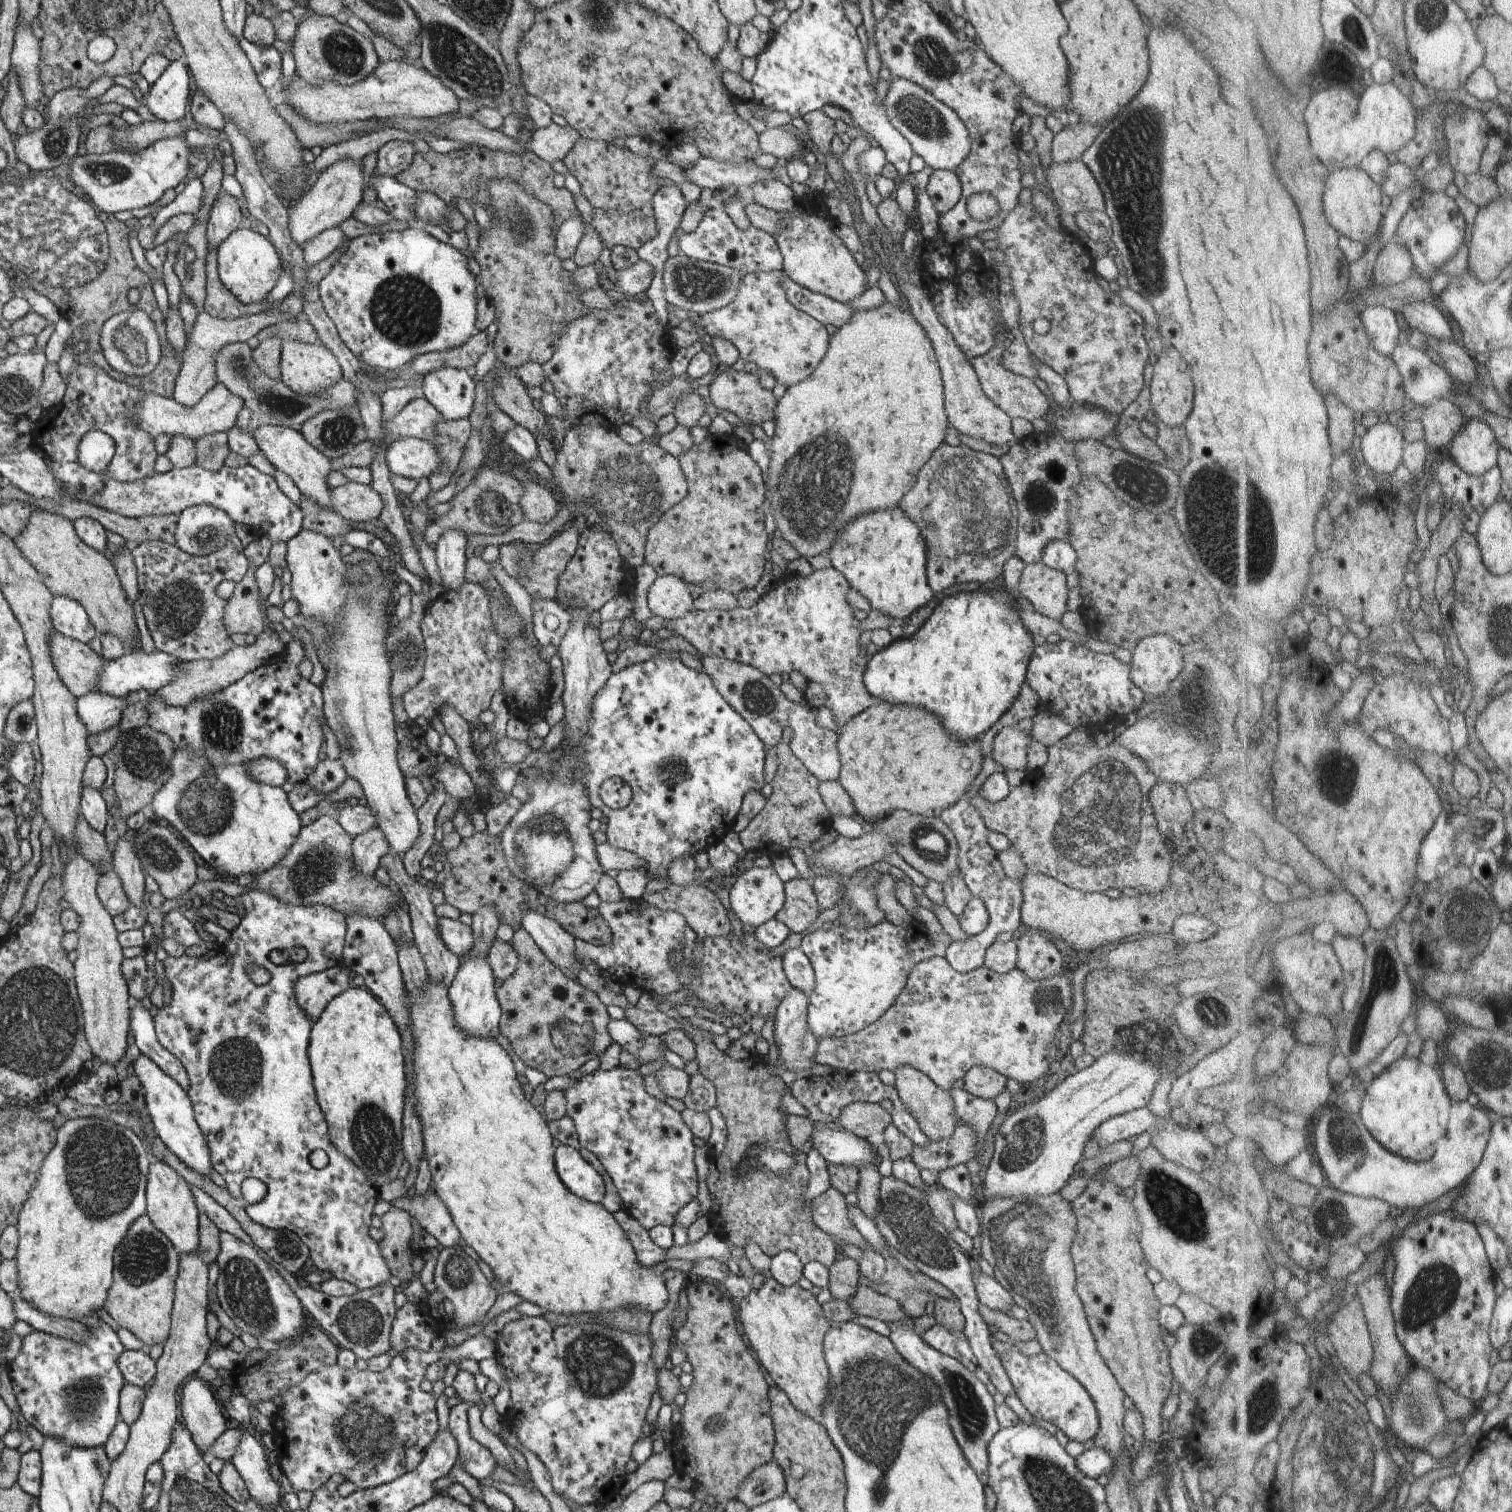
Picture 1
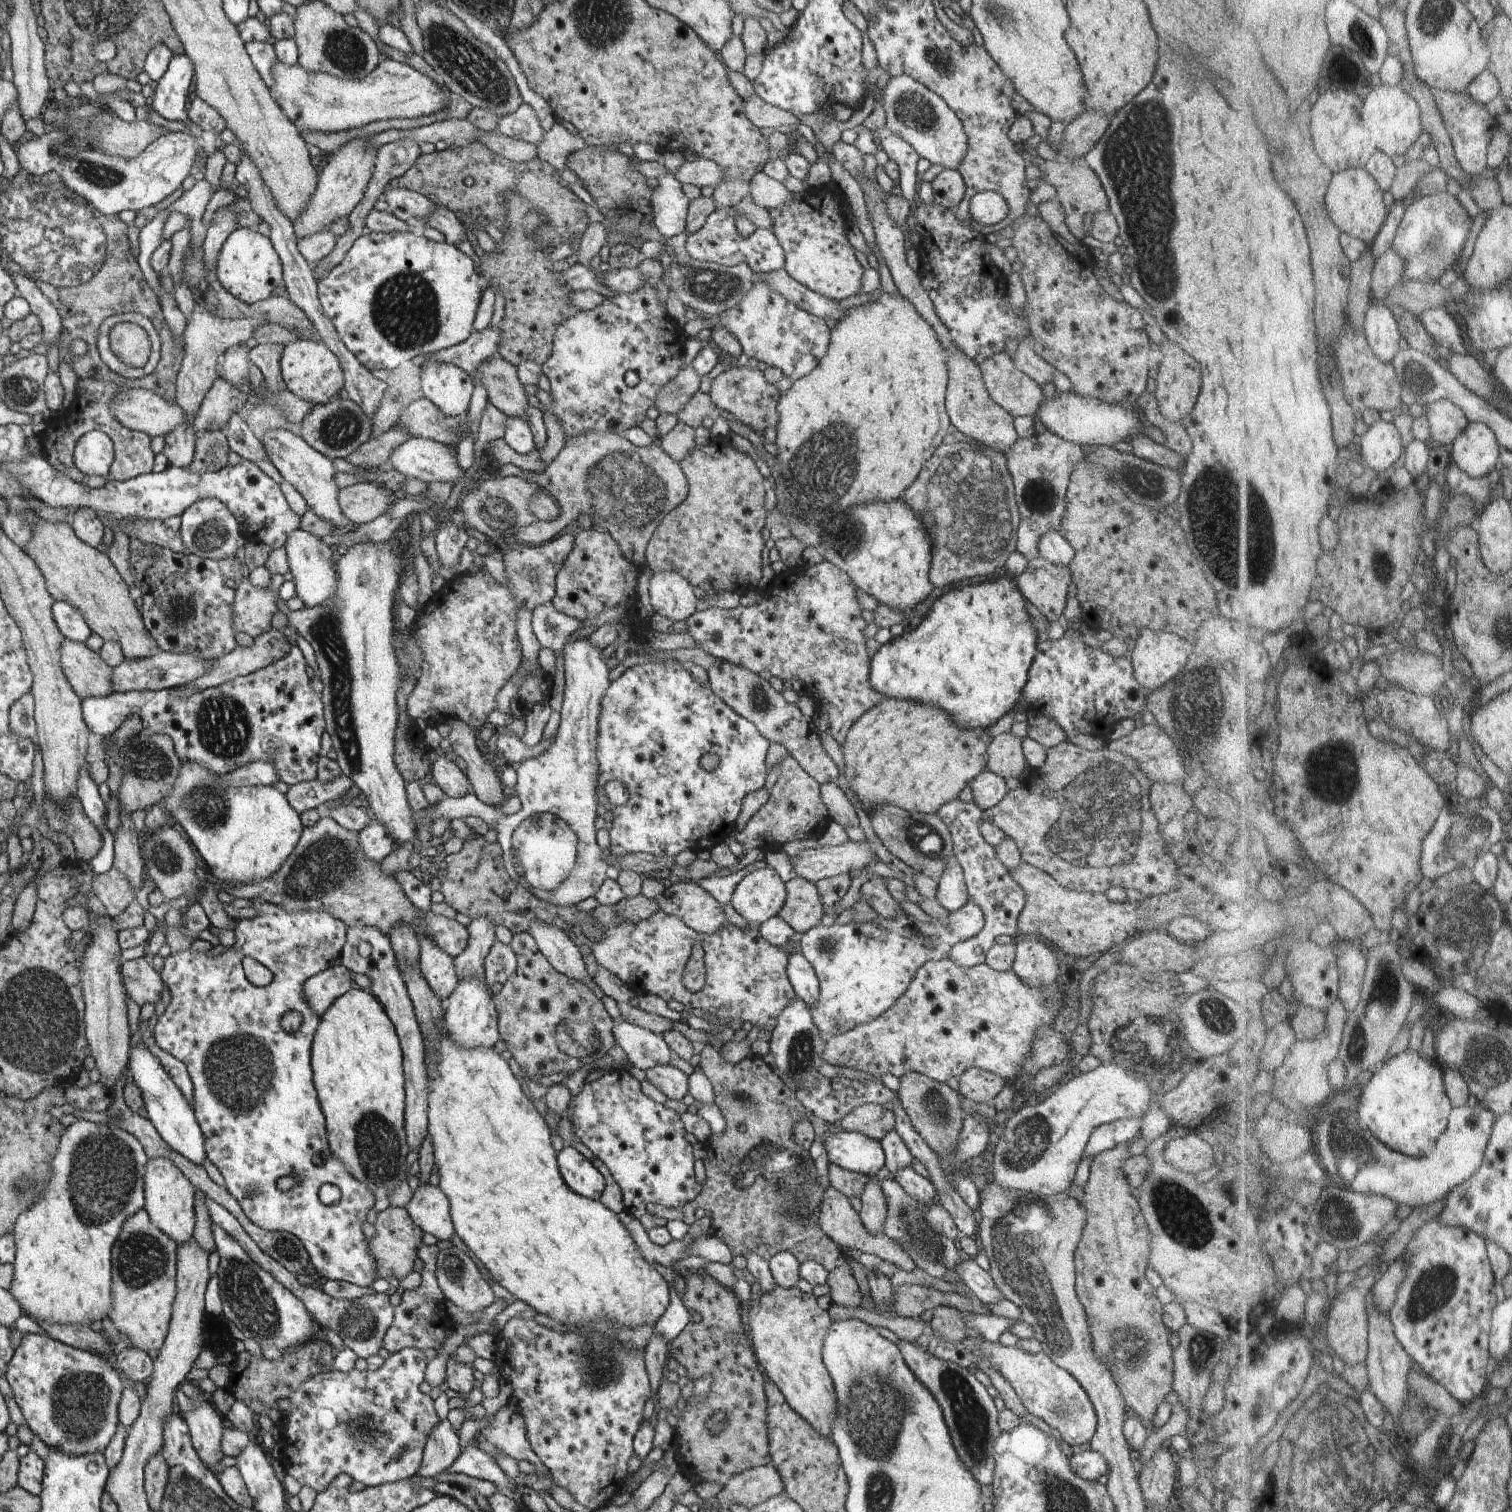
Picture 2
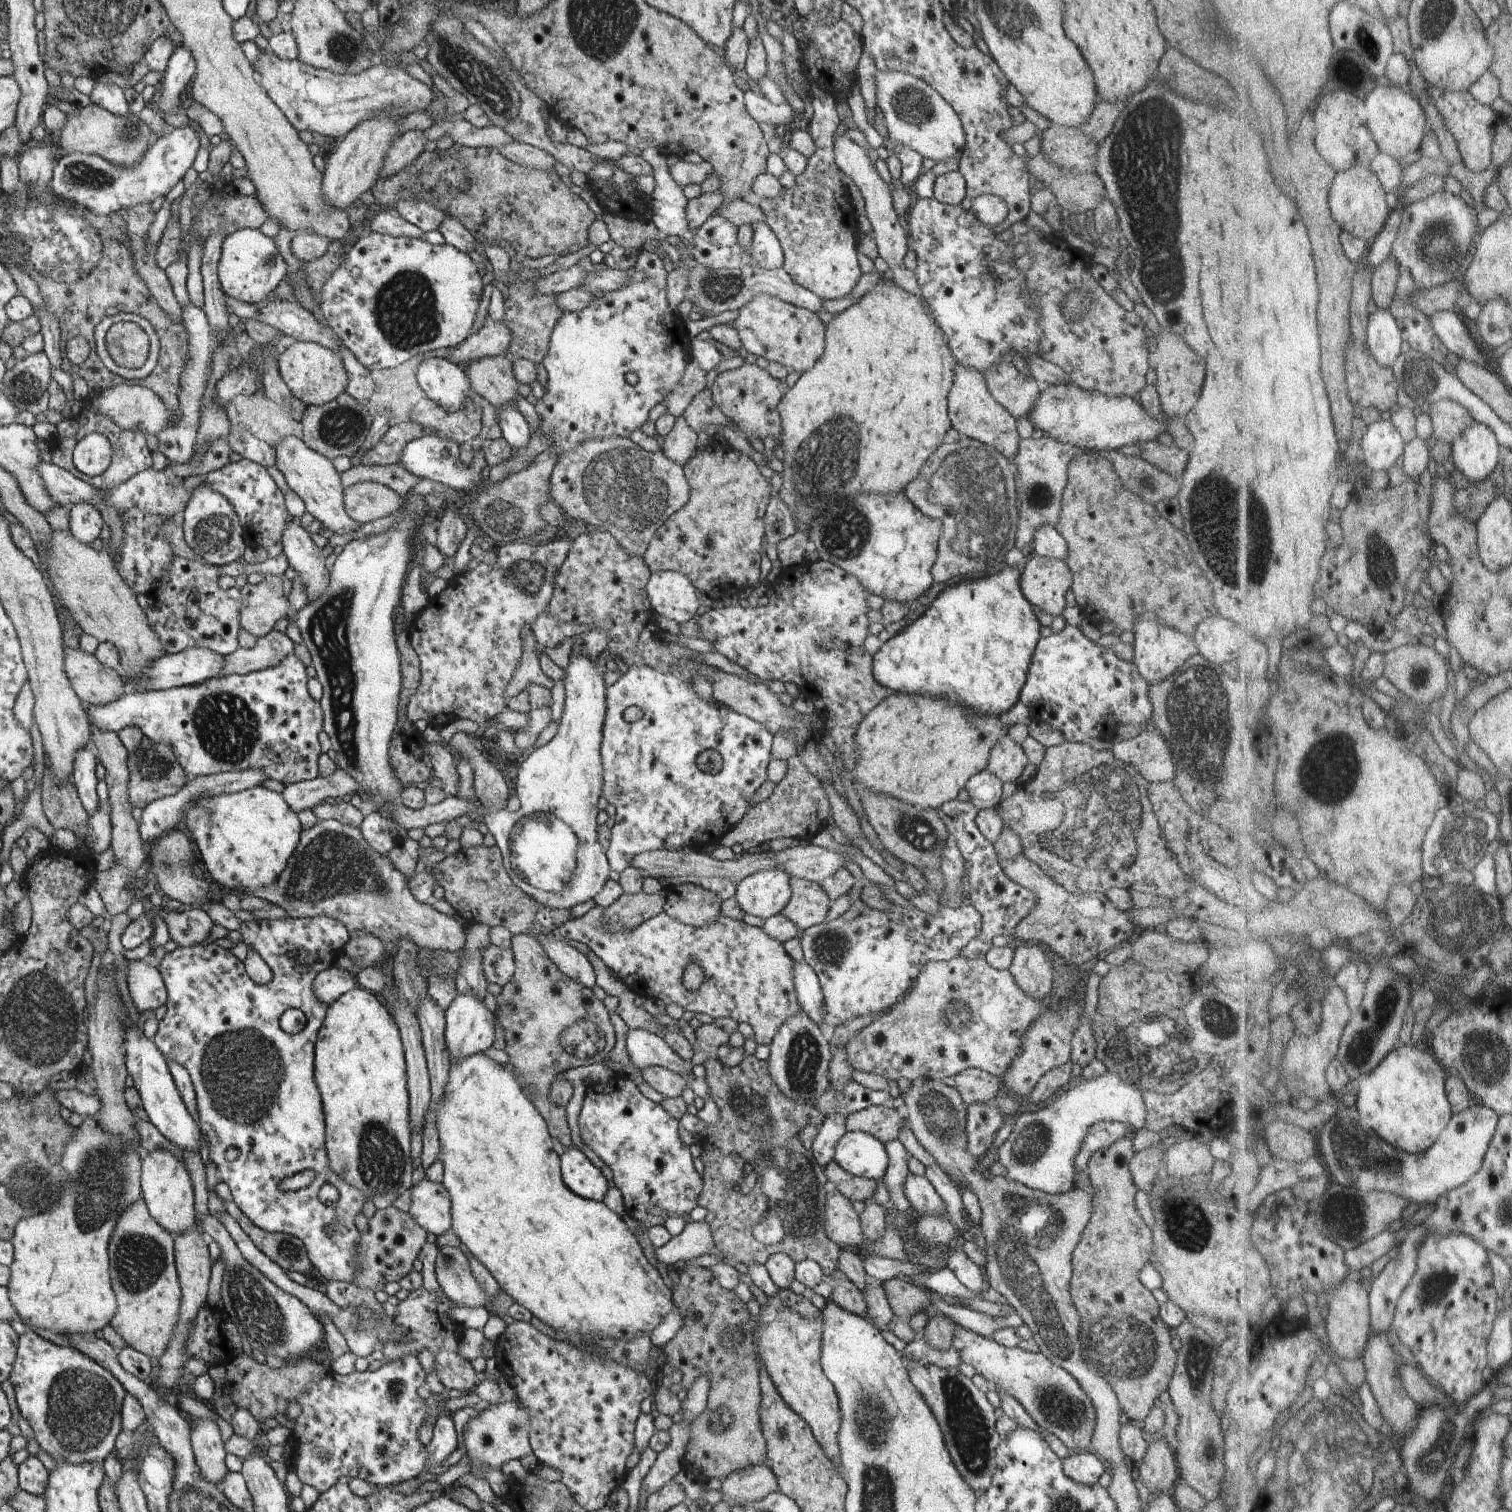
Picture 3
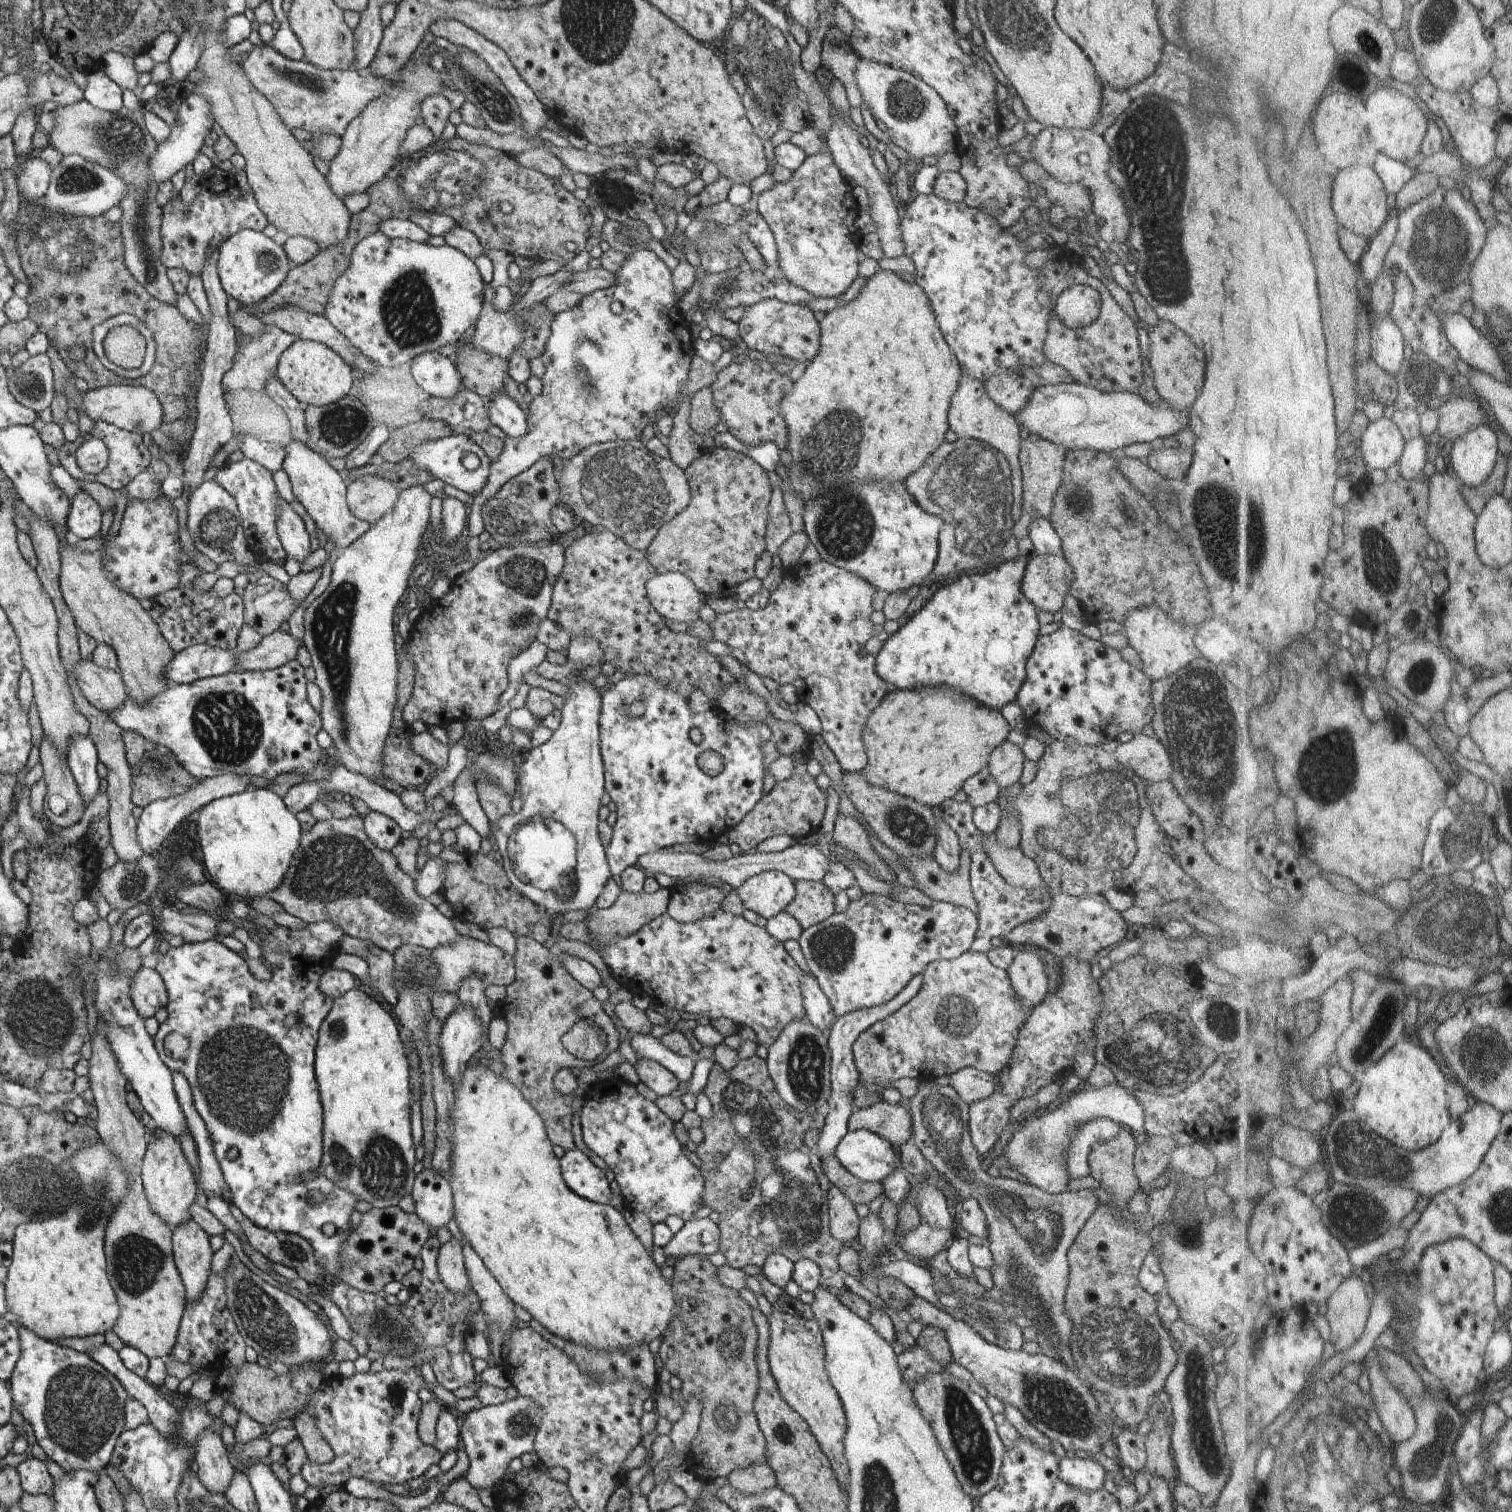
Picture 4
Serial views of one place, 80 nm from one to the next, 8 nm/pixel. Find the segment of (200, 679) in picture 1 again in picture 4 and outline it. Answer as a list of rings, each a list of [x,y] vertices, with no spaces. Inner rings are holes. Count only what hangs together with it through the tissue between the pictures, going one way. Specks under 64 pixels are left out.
[[[280,630],[261,638],[256,648],[248,652],[237,652],[239,661],[236,672],[267,671],[296,659],[298,650],[303,646],[303,639]]]

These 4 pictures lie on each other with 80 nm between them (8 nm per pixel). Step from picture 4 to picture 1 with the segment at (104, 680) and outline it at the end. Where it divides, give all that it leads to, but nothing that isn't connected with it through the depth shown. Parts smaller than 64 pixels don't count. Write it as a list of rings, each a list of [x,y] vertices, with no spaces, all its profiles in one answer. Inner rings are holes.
[[[54,631],[50,632],[50,650],[52,664],[72,695],[84,697],[84,694],[96,693],[98,674],[104,662],[101,655],[89,644]]]

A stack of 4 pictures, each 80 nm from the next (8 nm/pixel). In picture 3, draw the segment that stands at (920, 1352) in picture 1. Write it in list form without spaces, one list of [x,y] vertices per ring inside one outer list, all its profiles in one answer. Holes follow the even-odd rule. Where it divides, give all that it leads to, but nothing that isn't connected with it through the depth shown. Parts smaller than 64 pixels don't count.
[[[904,1360],[909,1379],[918,1390],[940,1427],[944,1444],[964,1482],[975,1492],[987,1491],[997,1469],[996,1449],[1001,1436],[996,1430],[995,1408],[990,1405],[972,1379],[964,1376],[956,1367],[941,1369],[934,1365],[923,1365],[913,1360]]]

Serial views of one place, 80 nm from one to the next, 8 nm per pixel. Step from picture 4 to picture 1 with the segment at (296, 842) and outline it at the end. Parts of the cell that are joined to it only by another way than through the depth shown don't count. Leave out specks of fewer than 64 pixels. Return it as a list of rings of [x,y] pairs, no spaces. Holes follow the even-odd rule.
[[[175,748],[174,756],[172,756],[172,760],[170,760],[172,776],[170,776],[170,780],[166,782],[166,785],[154,794],[151,803],[152,810],[154,810],[157,819],[163,818],[164,820],[167,820],[174,828],[176,828],[176,830],[178,830],[178,832],[180,832],[180,834],[182,834],[182,836],[184,836],[184,838],[186,838],[186,842],[196,850],[197,854],[200,854],[212,868],[216,868],[216,872],[220,872],[223,876],[234,880],[237,880],[242,874],[258,875],[262,874],[262,872],[266,872],[266,870],[271,870],[272,866],[278,864],[278,862],[286,856],[288,850],[291,850],[291,847],[295,845],[296,836],[300,835],[300,828],[302,828],[300,816],[298,816],[294,808],[290,806],[291,802],[288,802],[286,792],[284,792],[282,788],[274,788],[274,786],[270,786],[270,784],[256,782],[254,778],[250,778],[250,774],[248,774],[248,770],[246,770],[248,764],[250,764],[250,761],[244,760],[244,762],[240,762],[239,764],[228,764],[217,768],[210,764],[210,760],[208,760],[202,752],[196,754],[196,752],[188,750],[188,748],[184,748],[184,750]]]

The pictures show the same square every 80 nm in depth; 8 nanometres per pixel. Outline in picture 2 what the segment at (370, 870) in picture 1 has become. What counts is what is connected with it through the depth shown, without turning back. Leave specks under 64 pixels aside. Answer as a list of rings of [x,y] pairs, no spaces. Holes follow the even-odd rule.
[[[373,817],[372,820],[359,832],[359,841],[362,843],[363,852],[369,859],[382,862],[394,846],[395,840],[381,822]]]

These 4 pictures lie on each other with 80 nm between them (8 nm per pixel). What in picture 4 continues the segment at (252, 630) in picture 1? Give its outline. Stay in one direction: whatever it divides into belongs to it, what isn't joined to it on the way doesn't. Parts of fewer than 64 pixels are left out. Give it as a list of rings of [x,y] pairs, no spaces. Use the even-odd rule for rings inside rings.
[[[264,573],[259,574],[256,582],[249,582],[244,590],[244,602],[247,607],[247,624],[253,626],[262,637],[275,633],[286,622],[302,602],[290,596],[287,586]]]

